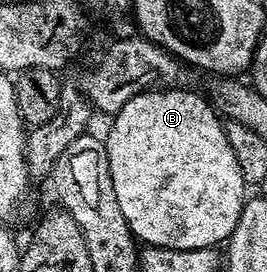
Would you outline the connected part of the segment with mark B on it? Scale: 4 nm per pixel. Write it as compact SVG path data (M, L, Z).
M183 86L142 92L114 113L115 121L105 135L113 190L117 190L121 214L136 241L152 248L197 250L222 245L231 239L248 199L249 185L243 180L241 166L237 166L237 154L233 154L229 144L224 121L212 101L203 96L186 92Z

